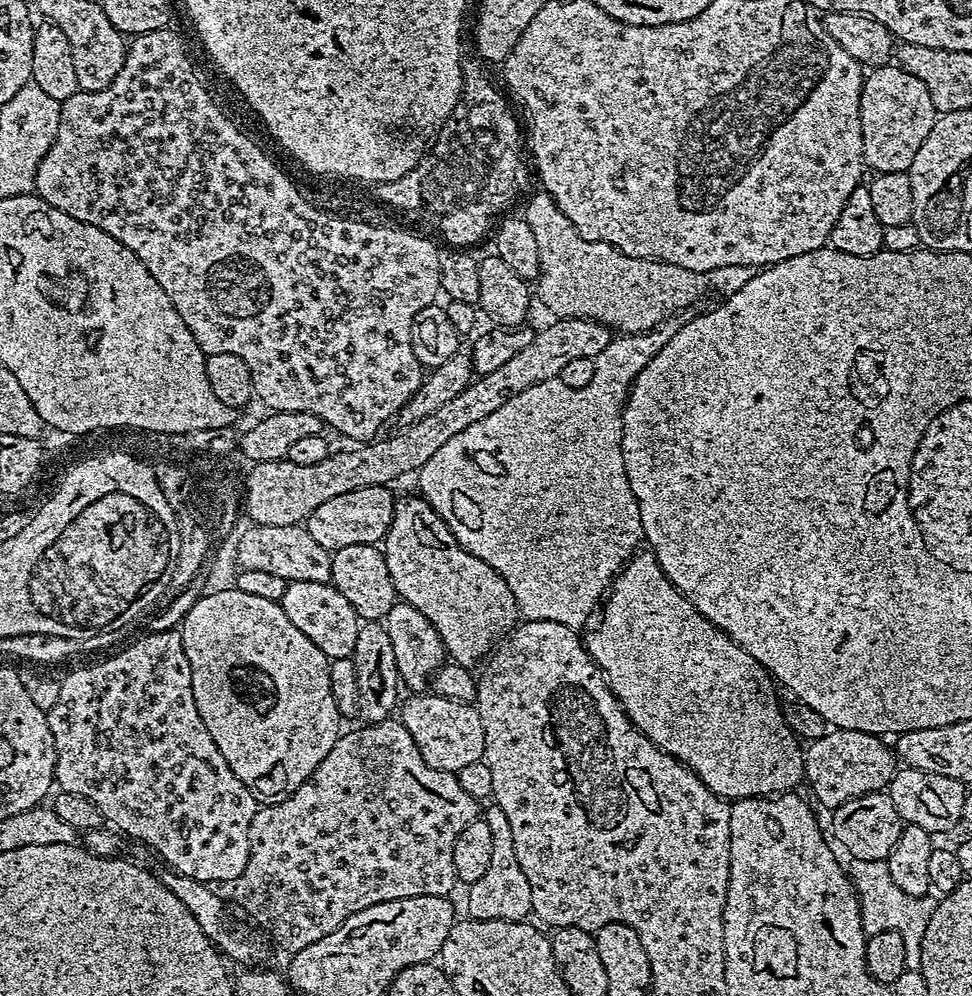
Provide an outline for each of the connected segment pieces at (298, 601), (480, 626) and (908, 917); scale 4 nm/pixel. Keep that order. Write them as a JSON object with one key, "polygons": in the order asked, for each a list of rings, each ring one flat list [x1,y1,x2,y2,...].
{"polygons":[[[290,580,278,603,286,618,290,618,290,622,294,622,294,626,298,626,298,630,302,630,302,634,306,634,306,638,310,638,310,642,314,642,314,646,318,646,329,661,351,657,362,621,354,606,350,606,350,602,346,602,346,598,342,598,331,583]],[[401,495,397,499,390,530,382,541,382,551,386,567,390,570,390,578,394,578,397,597,403,603,414,606,418,614,426,614,426,618,430,618,434,630,438,630,442,638,447,659,451,663,461,664,469,670,475,669,493,651,497,641,516,627,520,611,514,602,514,594,510,594,510,586,502,582,502,574,498,574,494,566,486,566,482,558,474,558,474,554,467,552,456,541,454,534,450,534,450,526,442,522,440,515,428,505,423,496]],[[852,860,850,875,856,896,860,899,860,917,865,933,868,936,882,934,886,931,902,934,902,942,906,942,906,966,910,970,919,972,922,962,920,953,922,938,926,934,926,925,930,922,930,914,934,914,937,901,931,895,911,896,904,893,890,879,887,860]]]}

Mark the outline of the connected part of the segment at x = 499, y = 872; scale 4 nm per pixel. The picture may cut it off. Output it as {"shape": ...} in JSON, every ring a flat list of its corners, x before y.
{"shape":[[495,806,489,807,486,819,490,826,491,857,487,869,478,882,467,885,468,912,473,920,515,920,524,922,533,915,530,898,530,882,526,882,526,874,522,874,522,866,518,866,518,854,514,851,514,834,510,830,510,822,506,814]]}

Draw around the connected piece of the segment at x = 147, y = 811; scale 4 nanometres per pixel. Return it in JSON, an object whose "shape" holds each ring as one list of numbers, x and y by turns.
{"shape":[[179,631,145,635,117,656,76,668,60,680,58,700,47,712,56,751,55,787,90,798,121,837,141,840,178,874,216,886,234,882,246,870,250,822,254,822,258,802,230,770,198,714,190,662,186,662]]}

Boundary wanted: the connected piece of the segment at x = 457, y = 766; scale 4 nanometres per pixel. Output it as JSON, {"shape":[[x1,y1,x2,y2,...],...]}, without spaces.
{"shape":[[412,694,398,712,400,723,410,730,410,738,414,738,414,746,418,746,418,754,434,770,443,772,460,772,462,766,470,766,470,762,484,759,484,723,478,710,472,704,454,702,450,698,442,698,431,694]]}

